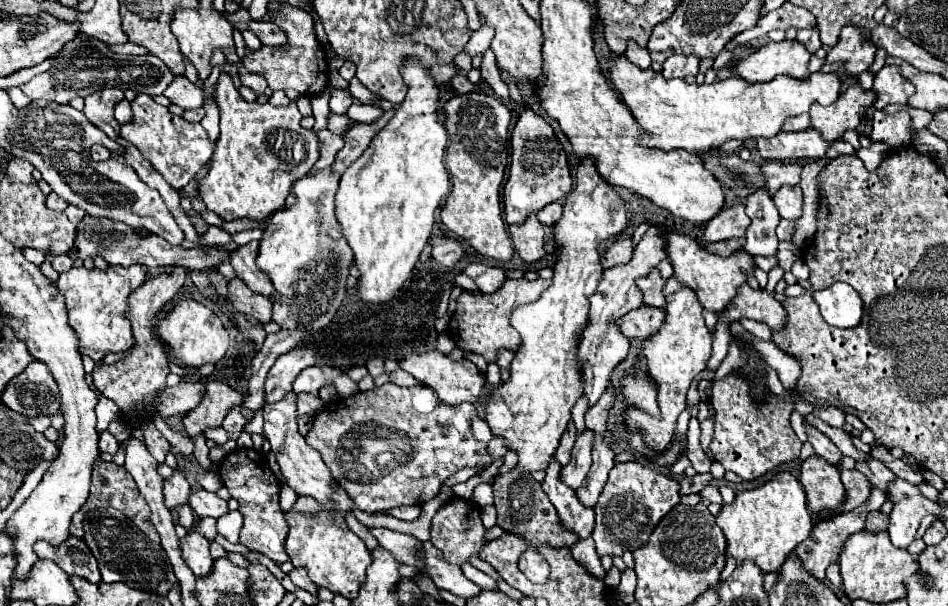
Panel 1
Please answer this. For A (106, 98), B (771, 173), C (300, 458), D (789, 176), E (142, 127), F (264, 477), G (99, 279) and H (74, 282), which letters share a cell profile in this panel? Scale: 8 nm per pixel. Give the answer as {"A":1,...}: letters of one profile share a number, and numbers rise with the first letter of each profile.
{"A":1,"B":2,"C":3,"D":2,"E":4,"F":5,"G":6,"H":6}

